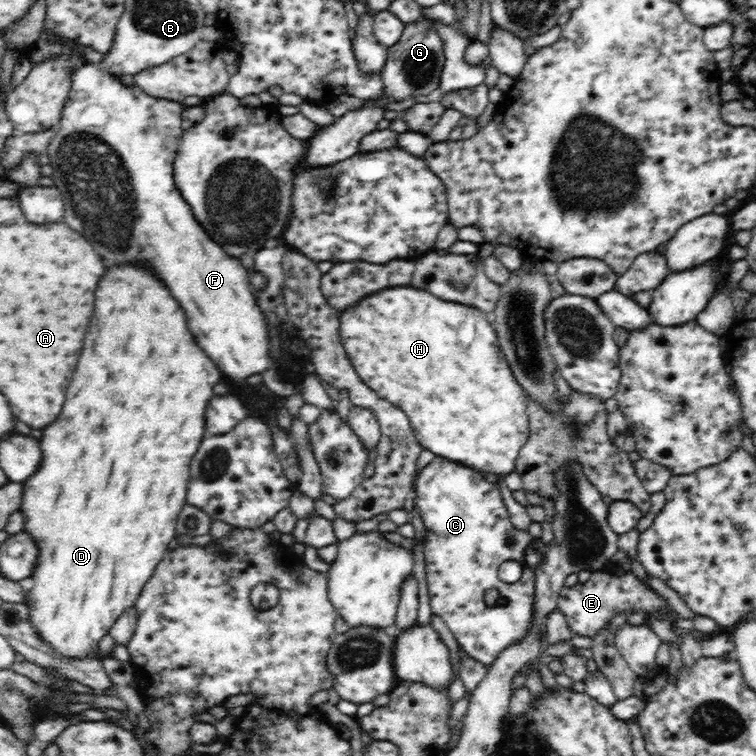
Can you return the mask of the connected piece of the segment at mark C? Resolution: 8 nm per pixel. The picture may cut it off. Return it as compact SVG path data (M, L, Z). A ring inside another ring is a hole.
M434 457L418 474L415 480L414 500L426 532L422 541L431 612L444 620L465 654L479 660L488 668L498 653L516 641L521 641L531 627L535 571L526 569L516 584L502 582L497 572L500 564L507 560L515 560L526 567L524 552L534 538L528 531L514 527L496 483L484 479L482 472L456 461L448 461L444 457ZM490 589L496 589L502 594L502 604L498 608L490 608L484 602L485 592Z

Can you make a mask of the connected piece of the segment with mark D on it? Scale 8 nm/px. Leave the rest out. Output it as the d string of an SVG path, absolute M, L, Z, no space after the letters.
M126 264L126 266L112 266L108 268L108 272L104 274L104 278L100 280L98 288L96 288L96 312L92 314L92 322L90 322L90 328L88 328L88 334L86 334L86 342L84 342L84 348L82 348L82 354L80 354L80 360L78 360L78 368L72 376L72 382L68 386L68 394L66 394L66 404L62 408L62 414L56 418L56 422L52 422L48 428L42 430L42 438L40 438L40 448L42 448L42 462L40 462L40 468L36 470L36 474L28 477L23 482L23 493L22 493L22 504L21 511L24 515L24 528L32 538L33 541L38 545L38 558L36 566L32 571L32 588L27 591L27 599L25 605L28 607L29 621L30 624L35 628L35 631L43 638L56 652L59 652L61 656L67 656L67 658L86 658L86 656L91 656L92 658L101 659L100 649L98 644L100 640L109 634L108 630L112 628L112 624L118 620L118 616L122 616L122 612L130 606L135 606L136 599L140 596L144 584L148 582L150 576L154 574L154 568L158 566L158 563L164 558L164 555L168 551L168 544L170 541L177 536L176 523L178 521L180 510L187 504L187 488L190 480L190 458L196 454L198 446L201 445L202 439L207 435L204 426L206 418L204 418L204 408L208 406L210 398L214 396L214 386L220 382L220 370L216 368L216 364L202 352L202 348L196 346L192 334L188 332L186 328L186 316L182 312L182 308L178 306L178 302L172 298L170 290L166 290L166 286L162 282L158 282L158 278L146 270L146 268L140 268L140 266L132 266L132 264Z

